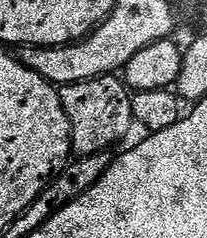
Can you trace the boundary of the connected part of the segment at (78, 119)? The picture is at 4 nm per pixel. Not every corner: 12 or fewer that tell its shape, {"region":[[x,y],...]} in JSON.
{"region":[[121,77],[58,95],[75,155],[113,151],[135,125]]}

